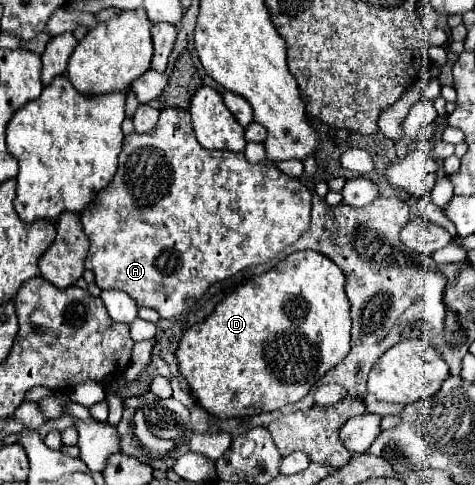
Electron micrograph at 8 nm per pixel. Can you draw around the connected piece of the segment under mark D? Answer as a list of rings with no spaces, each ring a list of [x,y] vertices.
[[[310,249],[306,251],[294,251],[292,255],[288,255],[284,261],[280,261],[274,269],[246,281],[244,285],[240,285],[236,289],[236,293],[230,293],[222,303],[216,305],[216,309],[212,311],[212,315],[208,315],[202,323],[194,325],[184,333],[184,337],[179,342],[176,351],[176,359],[178,359],[178,369],[184,375],[184,379],[188,381],[192,395],[198,399],[198,403],[210,411],[214,417],[220,419],[230,419],[230,417],[250,417],[250,415],[260,415],[266,411],[278,411],[288,403],[296,403],[302,397],[308,395],[308,391],[312,389],[312,385],[322,379],[334,365],[338,365],[350,351],[350,303],[346,299],[344,293],[344,275],[342,269],[338,265],[334,265],[330,259],[326,259],[322,253],[314,253]]]

